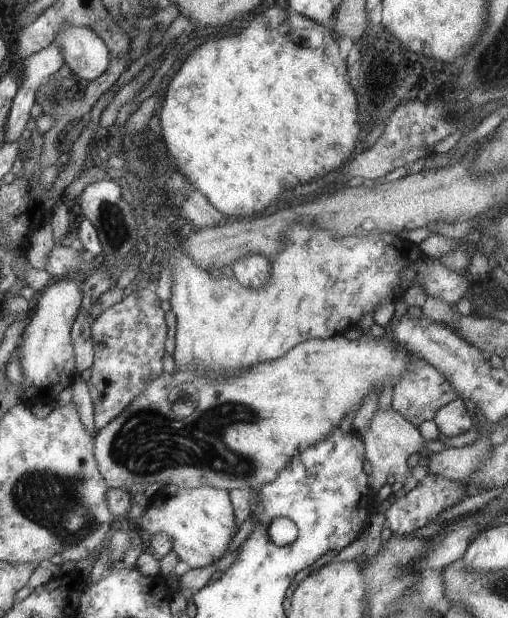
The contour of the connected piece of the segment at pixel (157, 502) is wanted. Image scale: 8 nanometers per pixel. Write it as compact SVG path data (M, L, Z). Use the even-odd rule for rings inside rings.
M211 486L163 489L149 500L135 526L141 526L151 536L166 533L172 539L172 550L189 569L215 565L236 536L234 509L227 491Z

